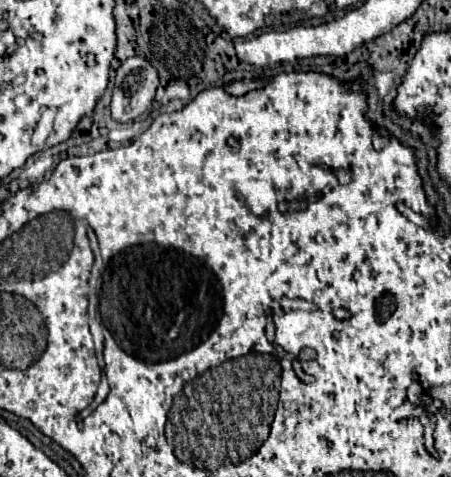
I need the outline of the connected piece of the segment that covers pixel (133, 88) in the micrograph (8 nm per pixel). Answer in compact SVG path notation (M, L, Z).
M128 58L116 72L116 86L110 104L112 118L116 122L132 122L144 114L152 106L156 88L156 68L146 58Z

